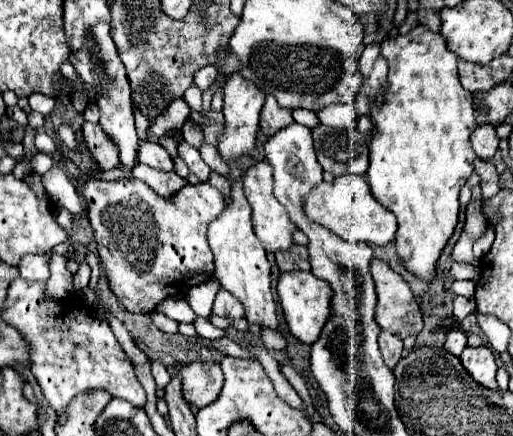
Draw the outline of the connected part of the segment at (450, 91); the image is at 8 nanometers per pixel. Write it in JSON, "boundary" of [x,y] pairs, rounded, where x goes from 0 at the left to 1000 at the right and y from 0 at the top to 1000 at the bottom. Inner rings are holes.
{"boundary":[[[815,60],[788,83],[776,78],[768,87],[752,87],[741,101],[741,119],[756,138],[760,161],[752,206],[745,216],[749,239],[721,239],[721,275],[729,298],[721,312],[721,385],[713,394],[713,413],[729,454],[776,500],[772,569],[780,592],[788,592],[791,615],[823,642],[842,642],[850,596],[893,514],[897,431],[924,394],[920,372],[928,353],[912,330],[912,312],[928,294],[920,216],[901,202],[893,170],[897,133],[873,119],[862,78],[846,78],[834,64]]]}

